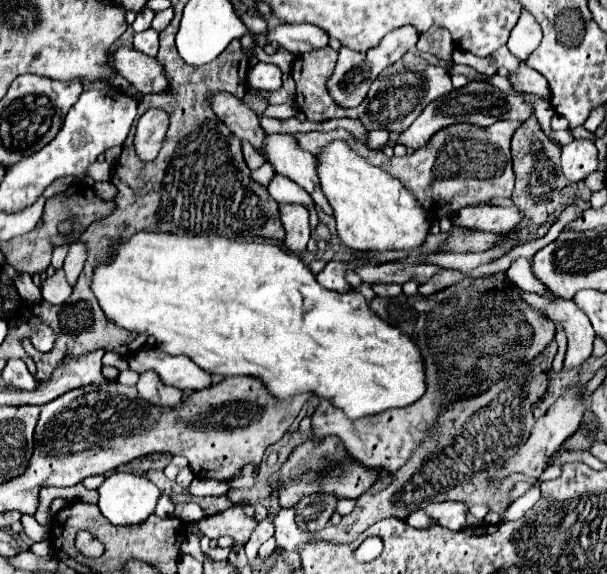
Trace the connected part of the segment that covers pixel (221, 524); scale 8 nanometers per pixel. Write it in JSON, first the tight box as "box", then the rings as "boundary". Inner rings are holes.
{"box":[199,504,257,544],"boundary":[[[237,504],[231,506],[225,512],[213,514],[209,518],[203,518],[199,524],[199,530],[207,536],[207,538],[221,538],[221,536],[231,536],[237,544],[245,544],[251,536],[251,532],[255,530],[257,522],[255,518],[247,516],[243,512],[243,508],[239,508]]]}

